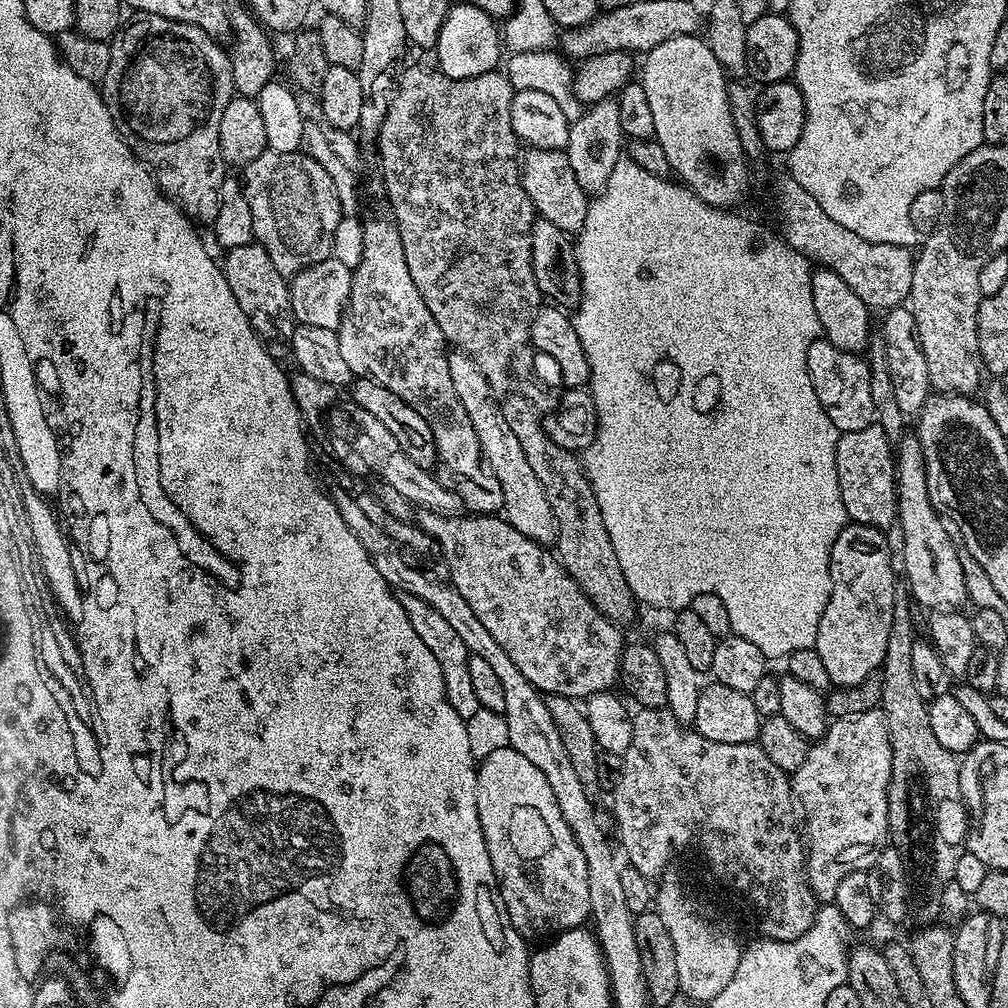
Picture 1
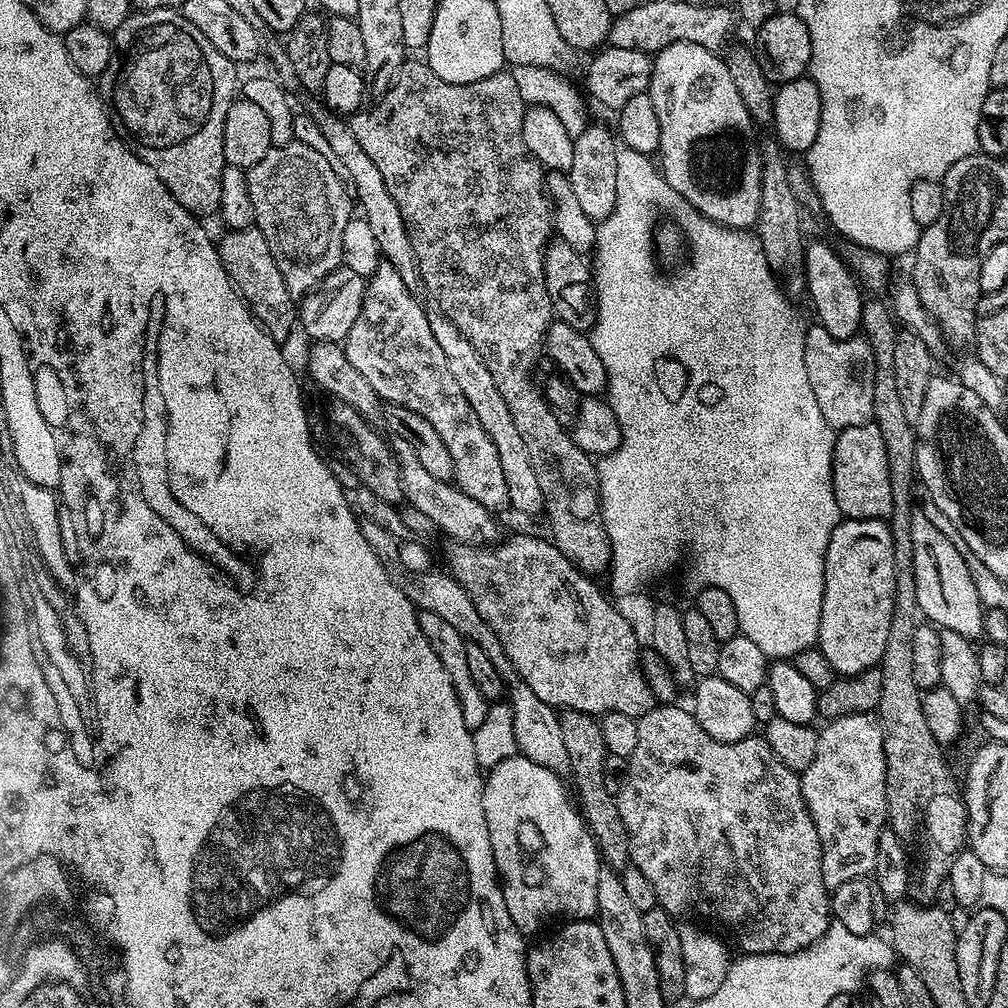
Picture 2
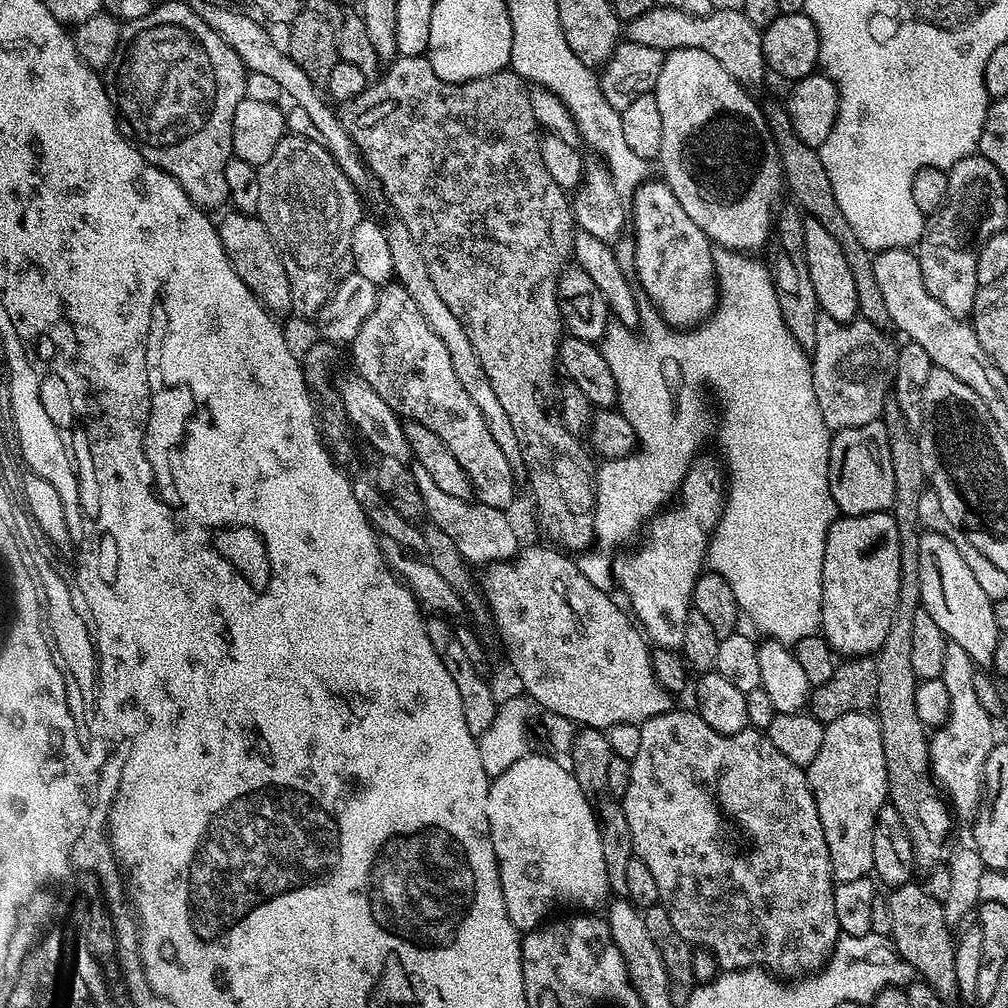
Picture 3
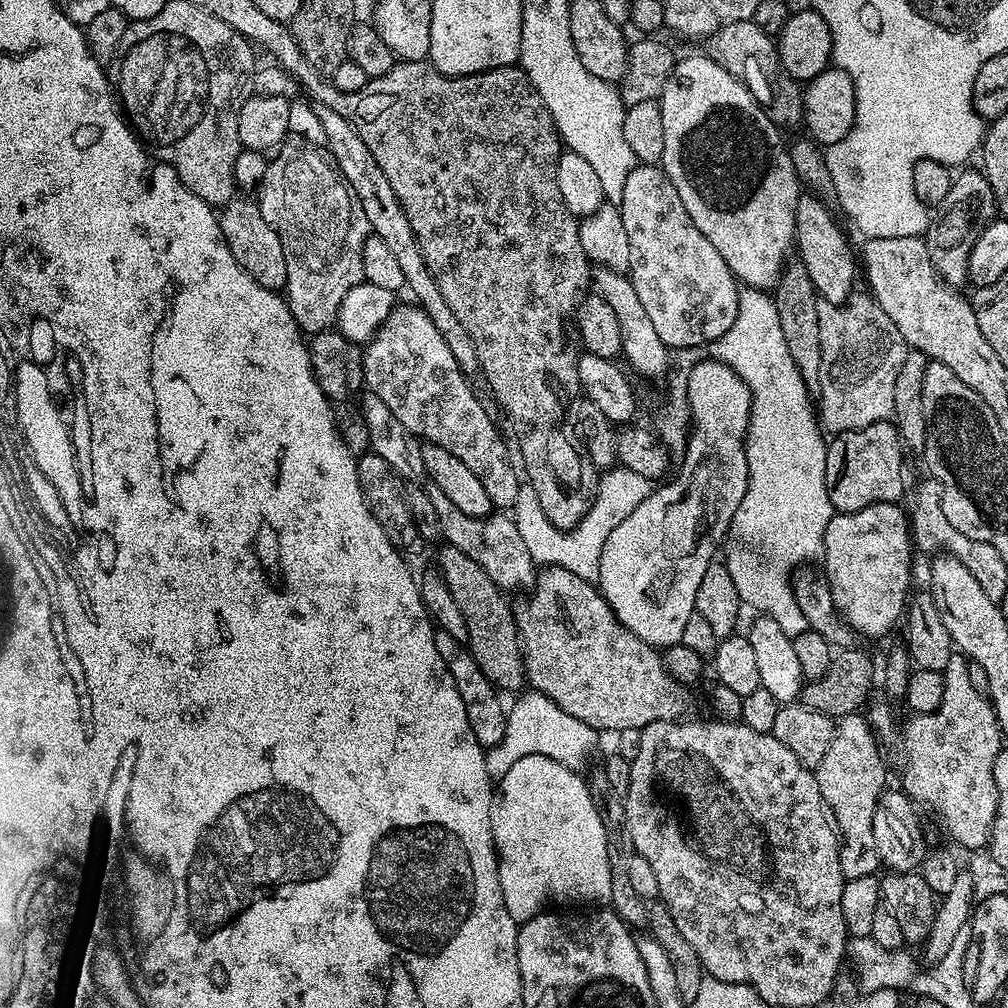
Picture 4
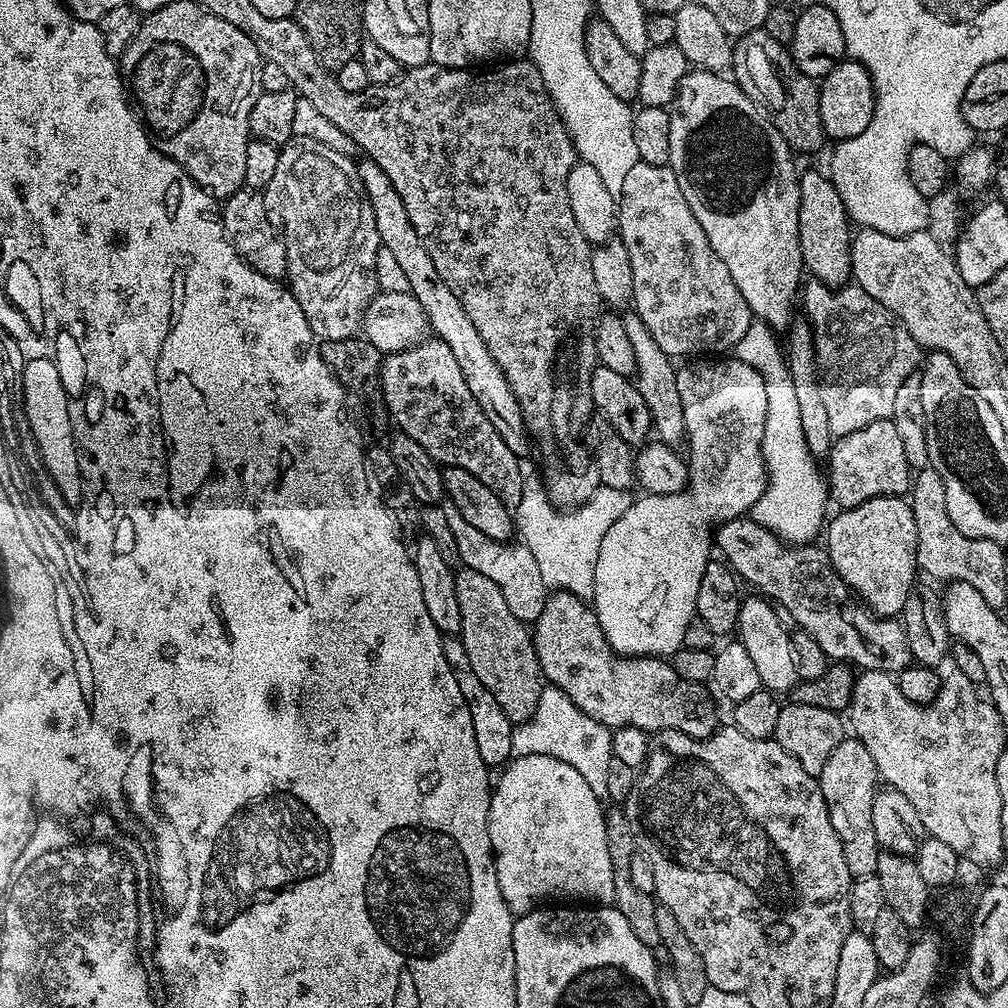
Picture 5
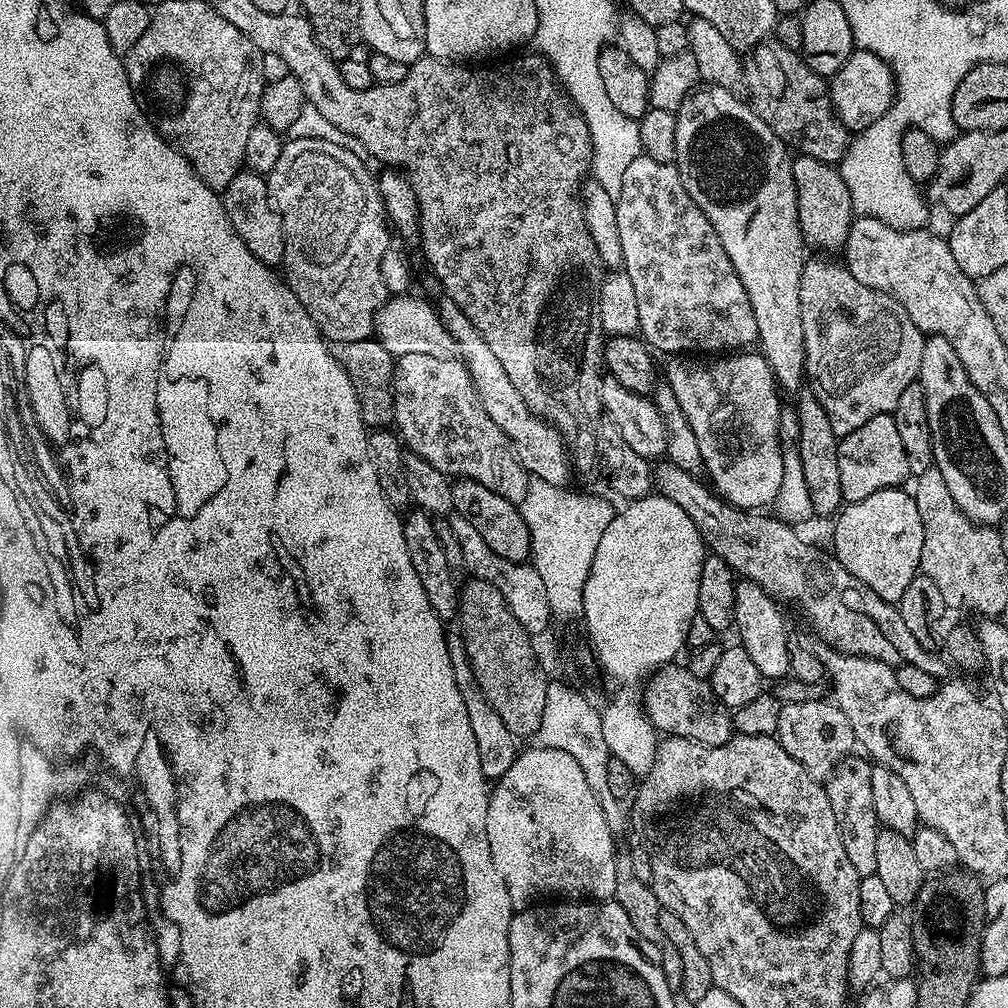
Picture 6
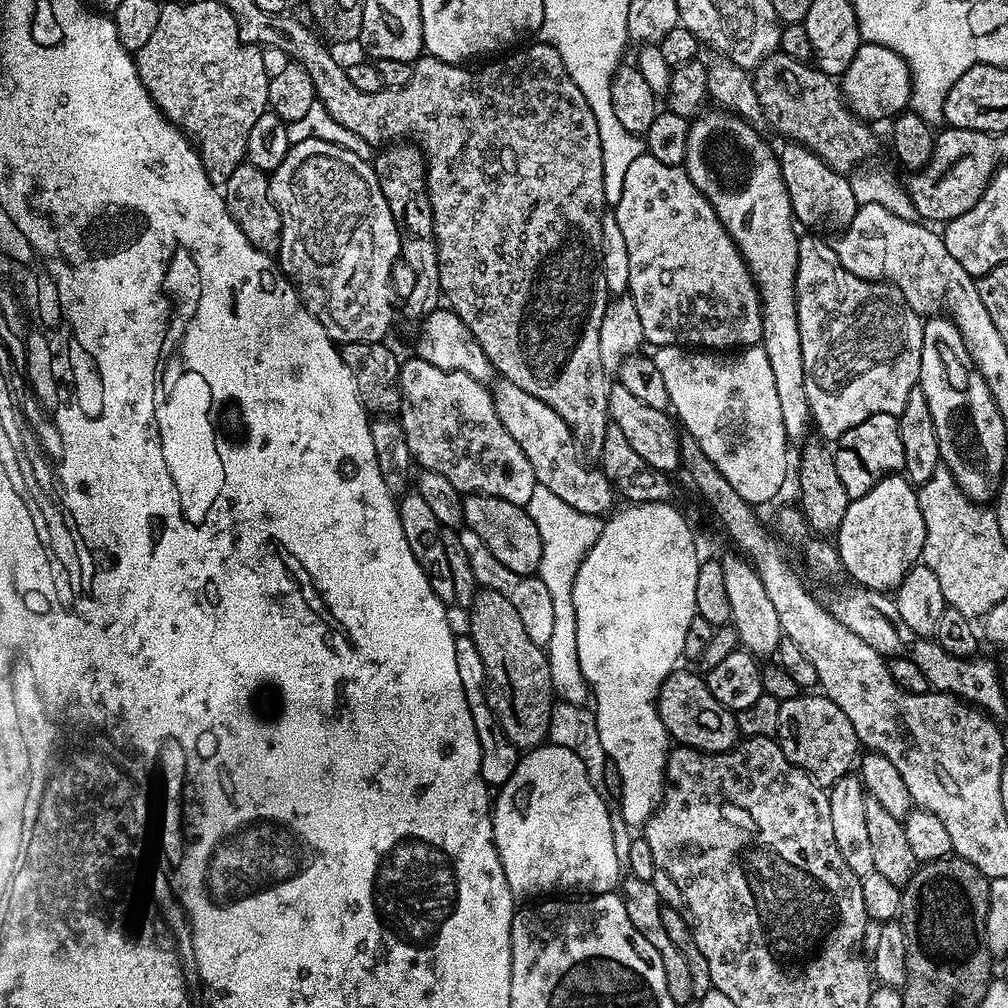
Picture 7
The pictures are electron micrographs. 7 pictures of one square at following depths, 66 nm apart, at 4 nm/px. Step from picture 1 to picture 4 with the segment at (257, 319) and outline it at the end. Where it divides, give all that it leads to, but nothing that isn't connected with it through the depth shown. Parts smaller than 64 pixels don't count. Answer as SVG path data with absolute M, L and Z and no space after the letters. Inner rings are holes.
M234 198L223 205L219 217L224 241L226 246L230 246L230 254L234 254L238 266L242 266L242 270L246 270L246 274L250 274L258 286L266 286L266 290L280 292L287 289L286 254L282 254L282 242L278 234L270 222L262 218L259 203L252 198Z

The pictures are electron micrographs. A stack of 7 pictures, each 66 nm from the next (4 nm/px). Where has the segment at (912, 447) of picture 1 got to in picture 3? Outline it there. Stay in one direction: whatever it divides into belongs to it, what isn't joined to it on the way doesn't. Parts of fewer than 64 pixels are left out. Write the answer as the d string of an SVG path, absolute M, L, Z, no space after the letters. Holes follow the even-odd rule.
M921 531L919 543L919 581L923 611L938 622L951 643L962 646L966 654L978 666L988 666L996 659L996 647L1000 645L1001 633L998 622L994 622L994 603L991 596L978 586L970 566L958 554L958 546L950 542L941 532ZM988 664L988 665L984 665Z

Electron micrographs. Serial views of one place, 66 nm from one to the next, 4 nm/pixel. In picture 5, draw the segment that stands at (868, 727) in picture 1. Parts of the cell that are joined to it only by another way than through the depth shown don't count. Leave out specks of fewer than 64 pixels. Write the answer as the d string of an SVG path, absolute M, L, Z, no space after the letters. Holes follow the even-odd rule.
M858 739L841 740L834 754L826 758L826 766L822 766L818 779L822 798L830 814L830 822L842 842L850 874L853 878L873 875L882 849L874 834L872 821L872 807L878 791L878 773L874 766L874 758L870 756L870 750Z

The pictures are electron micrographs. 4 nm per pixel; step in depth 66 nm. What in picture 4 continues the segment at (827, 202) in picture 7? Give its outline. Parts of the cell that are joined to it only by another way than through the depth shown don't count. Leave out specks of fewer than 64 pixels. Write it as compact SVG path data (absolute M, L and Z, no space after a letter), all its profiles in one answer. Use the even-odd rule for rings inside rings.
M802 194L798 198L796 211L796 238L795 251L800 251L799 263L804 265L806 274L818 297L831 302L842 304L849 296L853 295L858 276L858 256L852 253L848 245L848 238L840 229L838 221L832 217L833 209L824 204L819 198L811 194Z

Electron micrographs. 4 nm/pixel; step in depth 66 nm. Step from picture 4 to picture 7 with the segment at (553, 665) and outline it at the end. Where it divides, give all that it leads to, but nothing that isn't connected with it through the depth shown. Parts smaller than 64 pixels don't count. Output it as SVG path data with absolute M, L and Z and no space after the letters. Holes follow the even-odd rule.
M674 670L658 684L658 707L668 735L677 745L699 752L728 752L741 739L736 717L710 694L708 681L699 671ZM700 674L700 676L699 676Z

